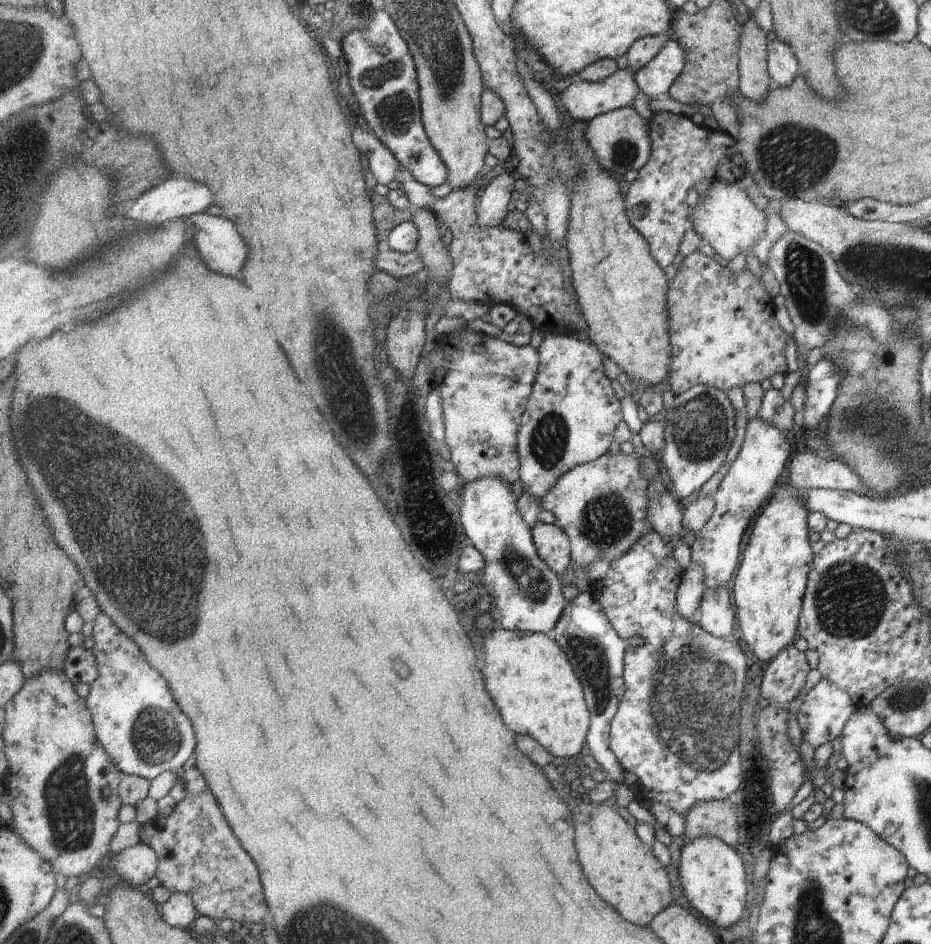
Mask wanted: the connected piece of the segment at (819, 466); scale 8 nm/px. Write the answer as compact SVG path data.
M809 451L797 453L787 462L787 480L789 485L803 491L833 489L865 496L867 492L857 475L843 463Z

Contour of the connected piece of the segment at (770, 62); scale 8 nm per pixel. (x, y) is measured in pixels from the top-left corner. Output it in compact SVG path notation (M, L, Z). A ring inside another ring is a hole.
M769 40L767 43L766 69L773 86L787 86L793 82L795 74L799 72L795 56L789 52L785 44L779 44L777 40Z

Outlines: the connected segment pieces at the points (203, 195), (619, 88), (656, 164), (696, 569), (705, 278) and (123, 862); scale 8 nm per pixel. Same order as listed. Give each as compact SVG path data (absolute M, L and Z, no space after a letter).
M173 178L145 192L125 216L137 222L165 222L203 212L213 202L215 198L207 186L185 178Z
M617 69L615 74L603 82L592 83L580 79L569 82L563 100L569 115L581 123L588 124L596 116L632 106L640 90L634 74L626 69Z
M656 112L652 116L652 158L638 178L633 181L626 194L625 206L633 226L644 235L650 244L656 261L663 267L671 266L681 246L681 236L693 228L691 210L687 204L687 192L693 184L700 184L705 178L711 184L726 182L742 183L745 173L744 162L736 149L736 139L719 131L697 126L694 117Z
M692 559L678 591L678 609L684 617L692 621L697 620L699 599L705 589L703 577L703 567Z
M698 248L684 258L671 280L668 313L672 336L672 370L668 380L675 396L697 385L726 391L741 388L748 382L760 382L779 372L787 372L783 350L790 339L773 315L772 298L767 295L760 278L747 268L735 274L731 269L727 270L713 262L712 256L703 254Z
M139 843L108 859L107 865L111 868L110 872L118 875L119 882L143 886L156 876L159 861L152 846Z

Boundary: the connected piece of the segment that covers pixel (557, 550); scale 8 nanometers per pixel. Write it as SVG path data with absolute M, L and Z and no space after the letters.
M537 521L532 528L532 535L540 557L559 576L569 566L574 567L570 538L558 524Z

